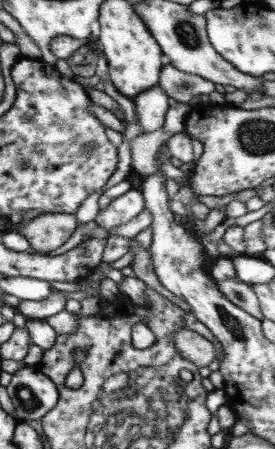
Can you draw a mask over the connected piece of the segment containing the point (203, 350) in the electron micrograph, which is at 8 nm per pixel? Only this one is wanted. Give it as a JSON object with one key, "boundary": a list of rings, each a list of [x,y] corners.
{"boundary":[[[180,328],[174,334],[174,343],[180,355],[199,368],[209,366],[216,358],[213,342],[193,330]]]}

